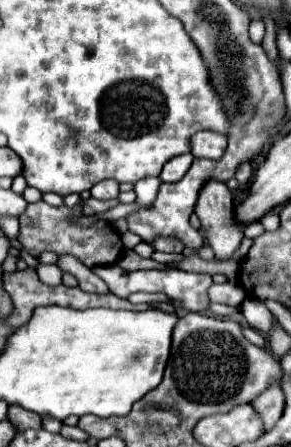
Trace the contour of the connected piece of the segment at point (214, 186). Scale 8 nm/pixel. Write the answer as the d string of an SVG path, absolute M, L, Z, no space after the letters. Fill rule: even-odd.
M207 182L199 194L195 214L217 260L229 260L243 240L243 226L235 218L233 196L223 182Z

